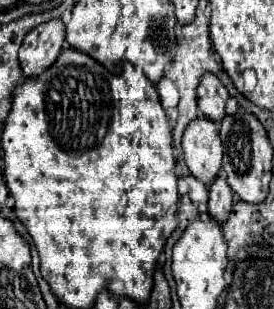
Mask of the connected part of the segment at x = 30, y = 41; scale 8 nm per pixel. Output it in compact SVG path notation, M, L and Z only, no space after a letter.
M53 19L49 23L37 25L29 35L23 39L19 51L19 65L25 77L39 77L45 69L49 69L65 43L65 25L61 19Z

